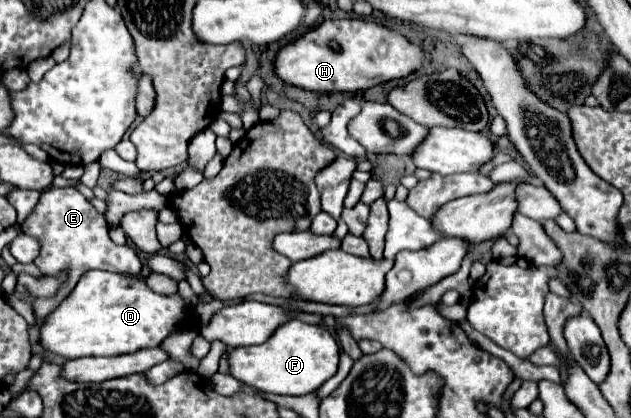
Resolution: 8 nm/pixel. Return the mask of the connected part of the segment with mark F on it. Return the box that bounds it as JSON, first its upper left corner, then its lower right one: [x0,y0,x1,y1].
[227,320,339,396]

